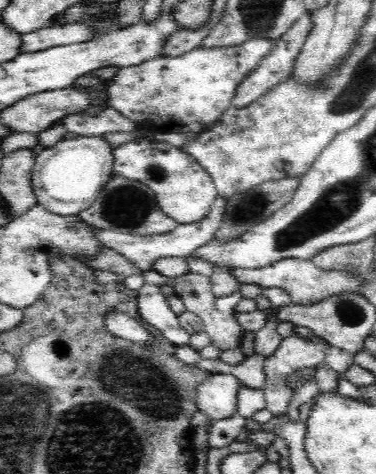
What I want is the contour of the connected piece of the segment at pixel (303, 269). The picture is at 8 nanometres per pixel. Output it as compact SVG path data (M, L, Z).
M286 259L267 268L257 268L255 270L241 270L238 268L233 271L233 279L237 285L257 284L263 288L283 288L292 292L296 304L311 304L315 300L339 294L341 291L359 291L357 283L351 277L334 271L325 271L317 267L313 261Z

